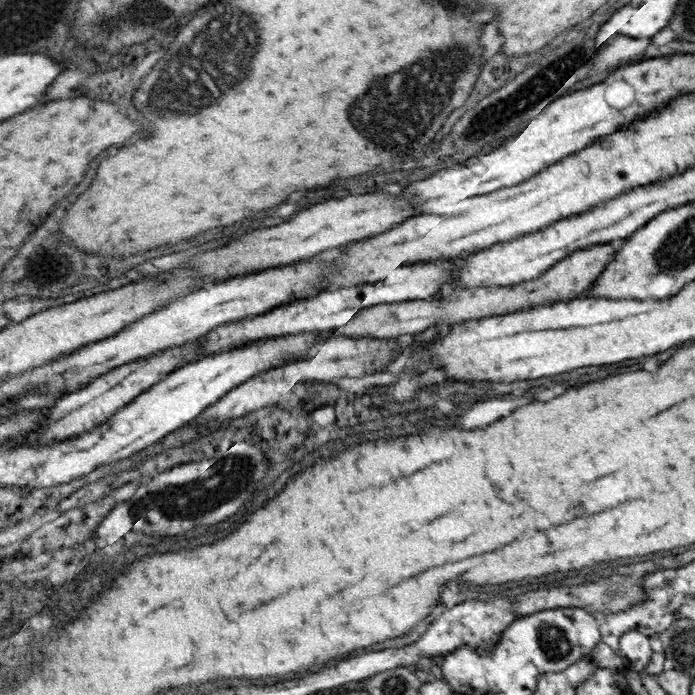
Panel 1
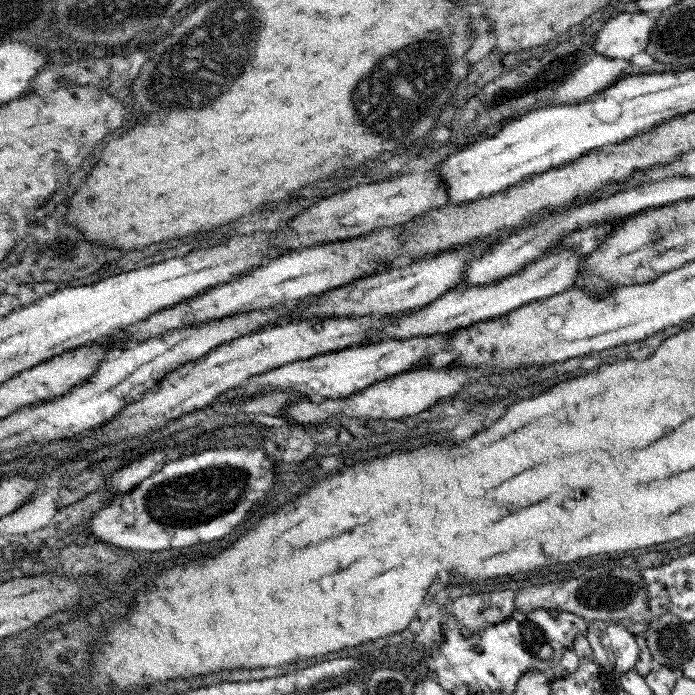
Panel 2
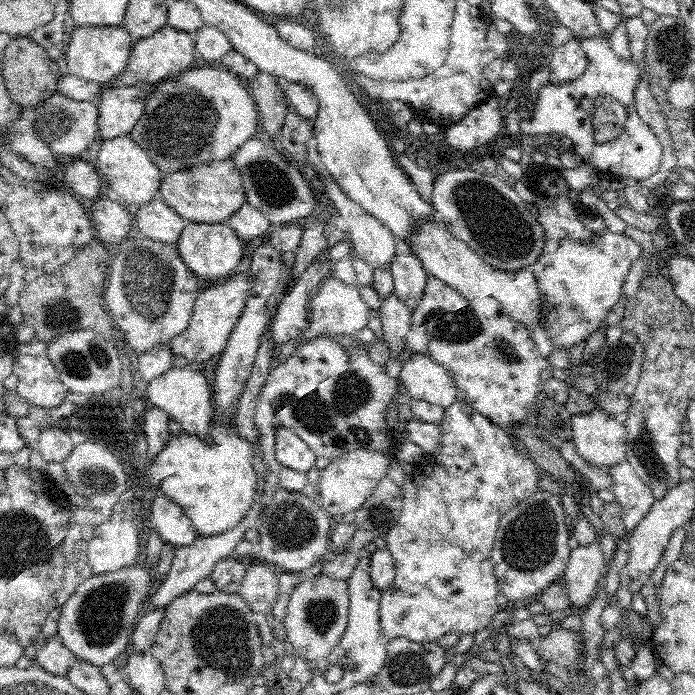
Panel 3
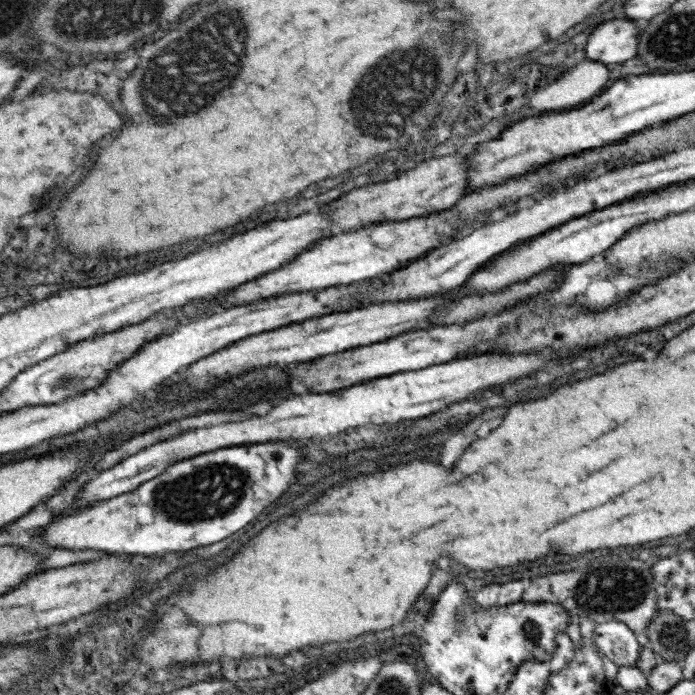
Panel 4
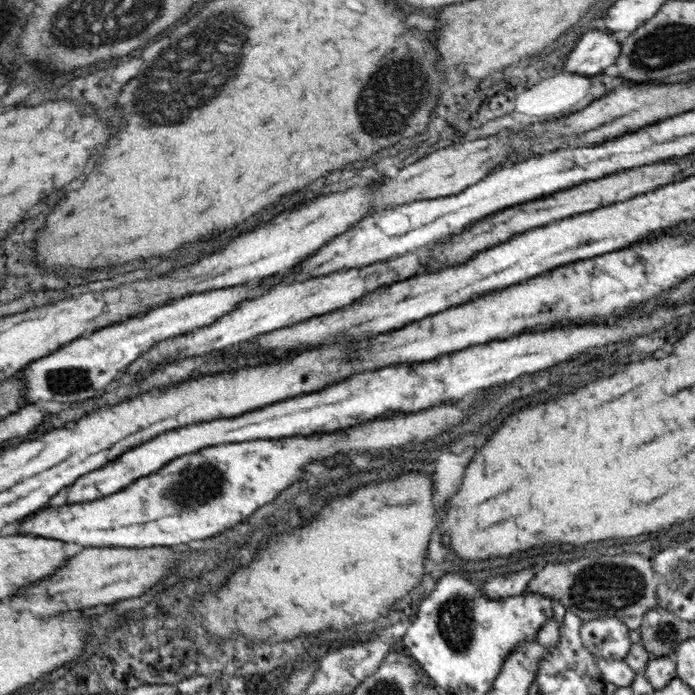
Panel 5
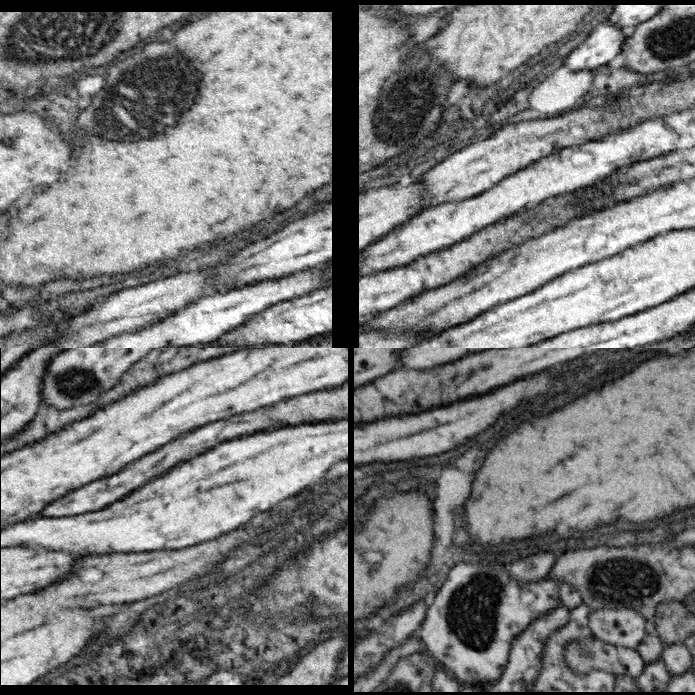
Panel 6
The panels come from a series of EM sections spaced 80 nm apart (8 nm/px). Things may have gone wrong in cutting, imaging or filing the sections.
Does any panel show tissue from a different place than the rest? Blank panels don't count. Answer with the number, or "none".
3

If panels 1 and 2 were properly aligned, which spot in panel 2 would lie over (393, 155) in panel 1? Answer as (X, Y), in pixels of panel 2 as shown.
(397, 140)

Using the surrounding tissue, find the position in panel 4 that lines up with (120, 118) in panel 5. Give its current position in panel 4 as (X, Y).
(114, 117)

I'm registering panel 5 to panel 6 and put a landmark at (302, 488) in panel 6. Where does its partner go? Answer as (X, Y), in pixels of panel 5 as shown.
(284, 495)

